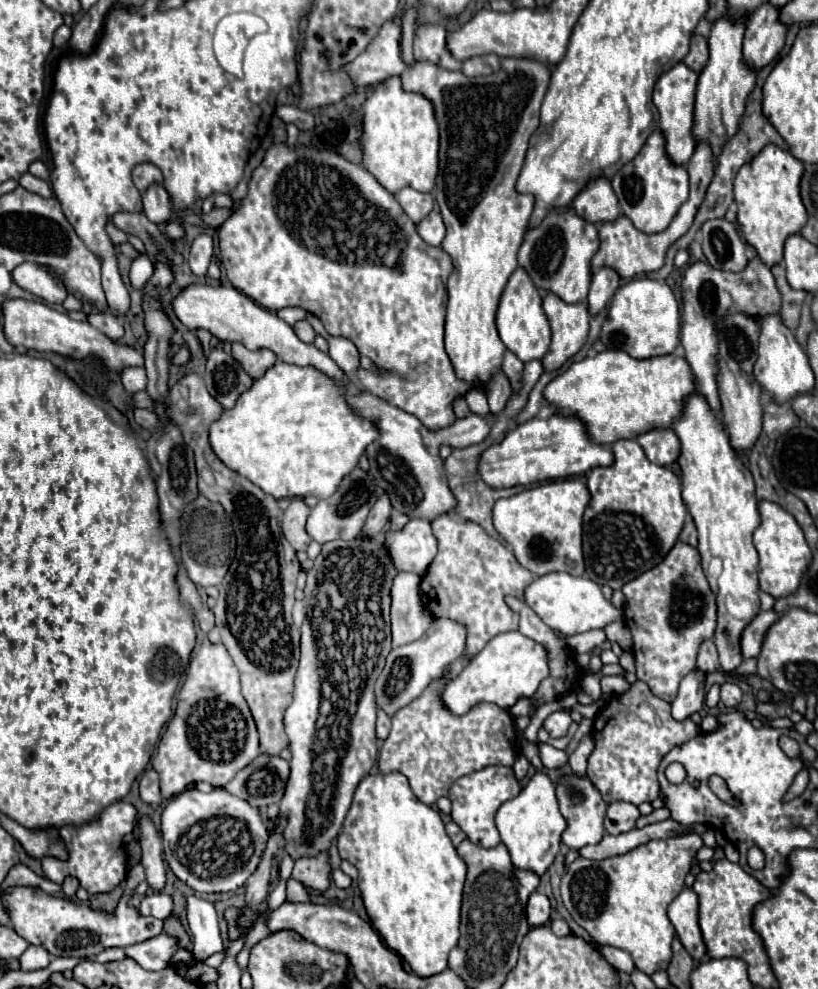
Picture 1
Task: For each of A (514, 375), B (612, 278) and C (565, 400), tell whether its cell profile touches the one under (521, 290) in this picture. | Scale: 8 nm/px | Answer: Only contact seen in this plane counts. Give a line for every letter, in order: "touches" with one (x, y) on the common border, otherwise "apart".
A: touches (515, 354)
B: apart
C: apart

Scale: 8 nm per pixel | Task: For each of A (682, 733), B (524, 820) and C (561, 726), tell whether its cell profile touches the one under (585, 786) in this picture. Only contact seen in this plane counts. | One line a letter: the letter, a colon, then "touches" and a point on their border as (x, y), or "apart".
A: touches (596, 788)
B: touches (560, 813)
C: apart

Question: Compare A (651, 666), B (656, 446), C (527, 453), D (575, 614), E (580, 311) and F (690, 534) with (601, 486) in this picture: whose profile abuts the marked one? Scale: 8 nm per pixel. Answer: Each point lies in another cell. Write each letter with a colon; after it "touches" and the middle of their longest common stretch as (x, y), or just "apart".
A: touches (651, 568)
B: touches (646, 455)
C: touches (603, 465)
D: touches (592, 580)
E: apart
F: touches (682, 526)

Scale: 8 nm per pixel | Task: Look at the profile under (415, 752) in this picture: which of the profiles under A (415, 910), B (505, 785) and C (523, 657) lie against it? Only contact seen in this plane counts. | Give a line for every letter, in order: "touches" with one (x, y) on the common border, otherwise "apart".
A: touches (409, 785)
B: touches (473, 772)
C: touches (470, 707)

